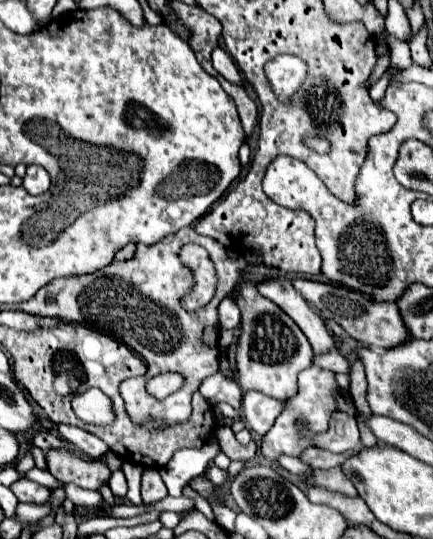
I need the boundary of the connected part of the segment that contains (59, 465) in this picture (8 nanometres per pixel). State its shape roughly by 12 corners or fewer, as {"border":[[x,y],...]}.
{"border":[[66,450],[48,452],[48,470],[60,482],[100,490],[110,470]]}

